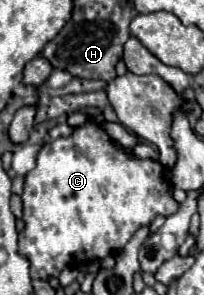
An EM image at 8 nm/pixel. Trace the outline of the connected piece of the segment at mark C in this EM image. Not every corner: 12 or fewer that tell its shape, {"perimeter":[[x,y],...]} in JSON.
{"perimeter":[[103,114],[25,176],[33,278],[113,256],[181,206]]}

